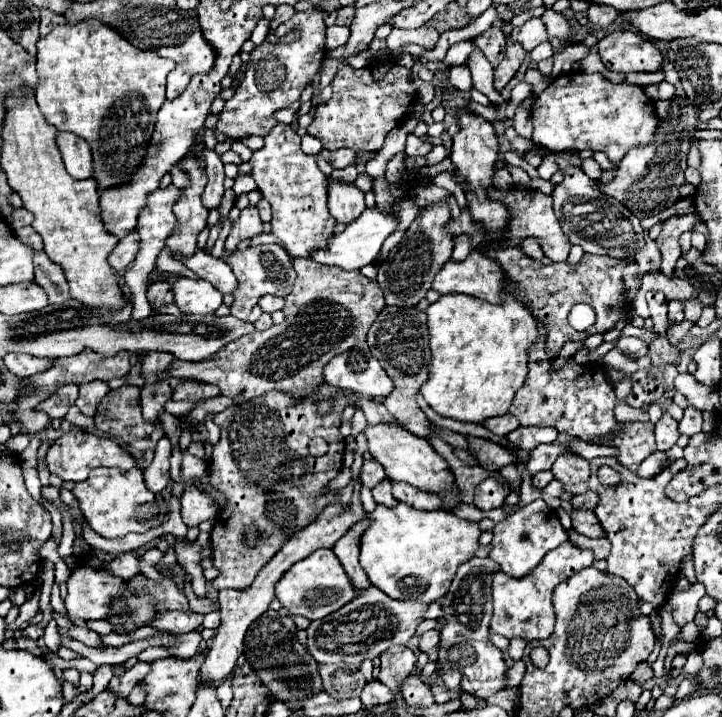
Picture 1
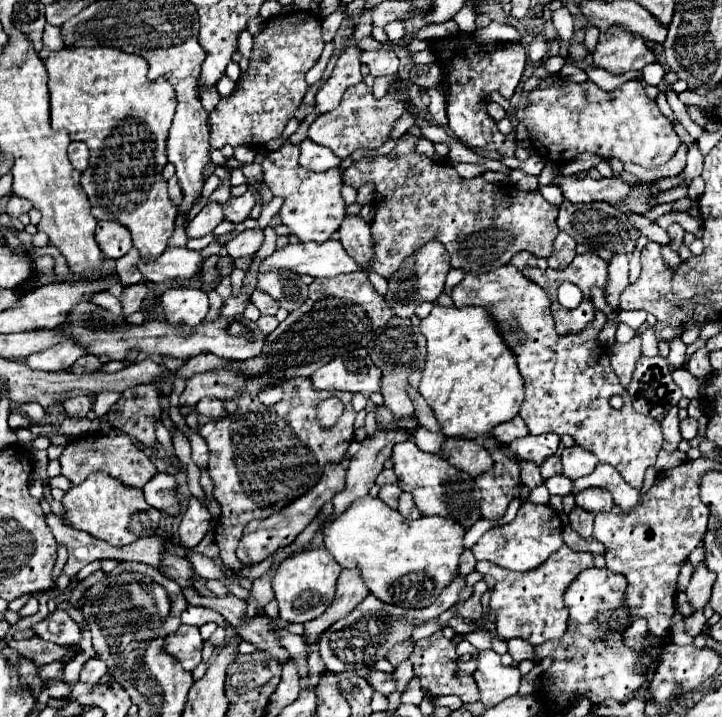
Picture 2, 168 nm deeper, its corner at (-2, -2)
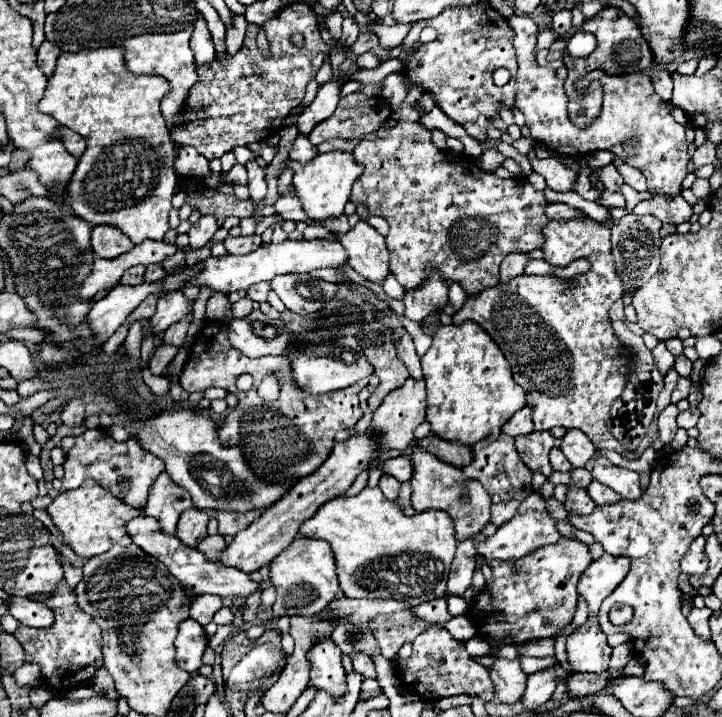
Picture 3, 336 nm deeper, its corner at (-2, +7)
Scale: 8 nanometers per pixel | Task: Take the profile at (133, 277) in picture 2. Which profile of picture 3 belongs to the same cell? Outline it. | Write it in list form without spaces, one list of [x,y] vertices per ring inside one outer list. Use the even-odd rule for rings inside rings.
[[[127,269],[121,277],[121,285],[139,285],[143,283],[145,269]]]

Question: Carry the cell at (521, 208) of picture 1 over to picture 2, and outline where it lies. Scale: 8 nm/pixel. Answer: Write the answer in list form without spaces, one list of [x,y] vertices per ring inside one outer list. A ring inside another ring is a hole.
[[[405,134],[405,136],[401,138],[401,142],[393,148],[393,152],[391,152],[393,158],[389,158],[389,156],[361,158],[361,160],[351,162],[351,166],[349,166],[349,168],[345,170],[345,174],[343,174],[343,180],[345,180],[347,184],[355,186],[355,188],[363,186],[363,184],[369,182],[369,180],[375,182],[375,188],[377,188],[377,196],[375,196],[375,202],[373,202],[373,206],[375,206],[375,218],[373,218],[373,222],[371,222],[371,238],[373,238],[373,250],[375,250],[375,254],[373,254],[373,260],[371,260],[371,264],[369,264],[367,270],[377,272],[377,274],[383,276],[383,278],[389,278],[389,276],[401,266],[401,262],[403,262],[403,258],[405,258],[407,254],[415,252],[419,246],[423,246],[423,244],[429,242],[431,238],[437,238],[437,240],[447,248],[447,252],[451,254],[451,266],[453,266],[453,268],[461,268],[461,270],[465,270],[467,274],[469,274],[469,272],[483,274],[483,272],[487,272],[487,270],[505,266],[505,264],[511,262],[511,258],[513,258],[517,252],[521,252],[521,250],[527,250],[527,252],[535,254],[537,258],[549,258],[549,256],[551,256],[551,252],[553,252],[553,240],[555,240],[557,234],[559,234],[559,228],[557,228],[557,224],[555,224],[557,206],[549,204],[539,192],[525,192],[525,190],[519,190],[519,188],[515,188],[515,186],[511,186],[511,184],[489,184],[489,182],[485,182],[481,176],[475,176],[475,178],[469,178],[469,180],[467,180],[467,178],[461,178],[461,176],[453,170],[453,166],[441,164],[441,162],[431,162],[431,158],[421,156],[421,154],[415,154],[415,152],[413,152],[415,142],[417,142],[415,136]]]

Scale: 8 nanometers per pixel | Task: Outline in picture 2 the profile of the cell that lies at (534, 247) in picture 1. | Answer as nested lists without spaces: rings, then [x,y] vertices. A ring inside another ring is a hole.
[[[519,252],[515,254],[515,258],[511,258],[511,264],[519,270],[527,268],[527,266],[537,266],[537,258],[531,252]]]

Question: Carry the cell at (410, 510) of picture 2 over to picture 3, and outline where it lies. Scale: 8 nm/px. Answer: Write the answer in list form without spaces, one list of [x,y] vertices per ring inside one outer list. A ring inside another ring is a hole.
[[[403,483],[401,491],[399,491],[397,503],[399,503],[399,507],[401,507],[401,511],[403,511],[405,515],[415,515],[415,509],[411,507],[411,493],[413,493],[411,485],[409,485],[409,483]]]

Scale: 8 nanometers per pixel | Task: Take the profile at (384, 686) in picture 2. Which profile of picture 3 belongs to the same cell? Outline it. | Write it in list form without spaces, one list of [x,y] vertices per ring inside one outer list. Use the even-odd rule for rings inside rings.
[[[351,653],[351,663],[353,663],[353,669],[357,673],[361,673],[363,677],[371,677],[375,679],[377,677],[377,671],[375,671],[375,663],[365,655],[365,653]]]

